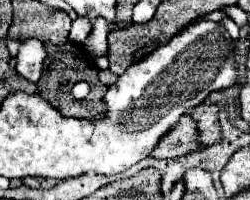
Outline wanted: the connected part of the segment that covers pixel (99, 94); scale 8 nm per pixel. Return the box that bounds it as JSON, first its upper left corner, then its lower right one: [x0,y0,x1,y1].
[37,41,107,119]

